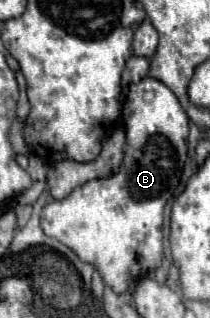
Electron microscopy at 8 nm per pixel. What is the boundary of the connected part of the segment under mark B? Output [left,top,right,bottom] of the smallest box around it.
[41,77,189,293]

